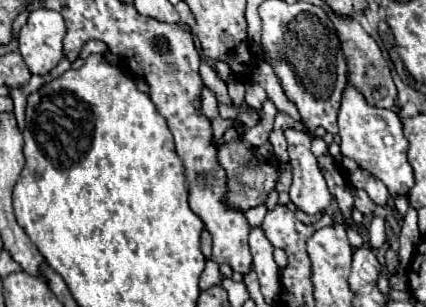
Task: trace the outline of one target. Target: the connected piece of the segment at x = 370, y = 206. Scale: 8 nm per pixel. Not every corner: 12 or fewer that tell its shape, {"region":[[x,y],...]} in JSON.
{"region":[[355,191],[355,209],[363,215],[375,211],[375,203],[365,191]]}

